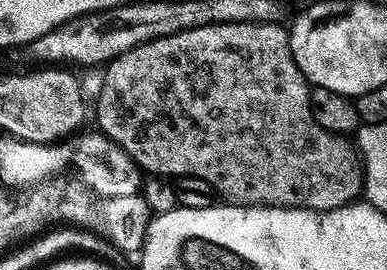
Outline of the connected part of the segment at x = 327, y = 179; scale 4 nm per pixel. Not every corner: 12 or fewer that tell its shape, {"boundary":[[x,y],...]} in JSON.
{"boundary":[[275,22],[103,67],[98,130],[225,203],[333,210],[358,150]]}

